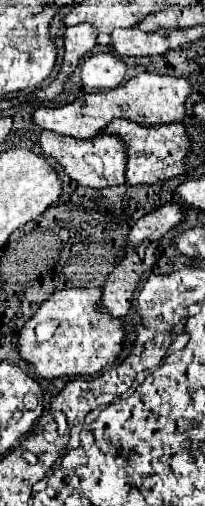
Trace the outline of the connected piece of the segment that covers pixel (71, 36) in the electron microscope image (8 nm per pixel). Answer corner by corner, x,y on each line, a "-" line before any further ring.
79,24
79,26
65,28
65,60
63,60
63,66
59,72
59,80
47,88
49,94
57,96
61,92
63,80
69,78
75,72
77,64
97,46
97,42
95,42
97,34
99,32
91,24

